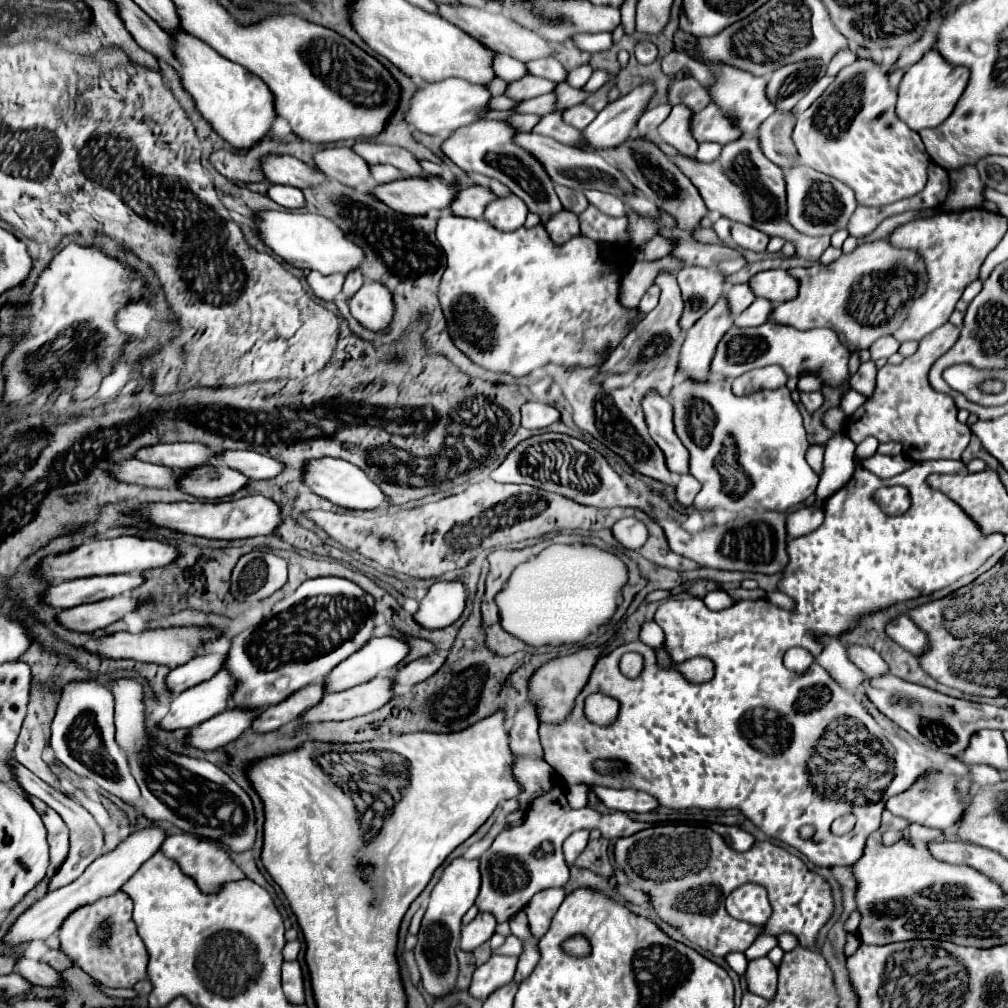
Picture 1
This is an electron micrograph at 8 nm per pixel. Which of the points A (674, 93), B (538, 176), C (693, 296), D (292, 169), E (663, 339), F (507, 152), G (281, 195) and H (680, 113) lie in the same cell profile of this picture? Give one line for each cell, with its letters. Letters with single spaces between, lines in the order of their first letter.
A
B F
C
D
E
G
H

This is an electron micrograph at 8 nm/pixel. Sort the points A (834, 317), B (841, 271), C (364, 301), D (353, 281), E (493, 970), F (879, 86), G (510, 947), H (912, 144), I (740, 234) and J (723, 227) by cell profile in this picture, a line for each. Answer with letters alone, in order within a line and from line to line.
A B
C
D
E
F H
G
I
J

